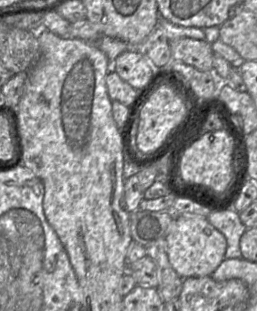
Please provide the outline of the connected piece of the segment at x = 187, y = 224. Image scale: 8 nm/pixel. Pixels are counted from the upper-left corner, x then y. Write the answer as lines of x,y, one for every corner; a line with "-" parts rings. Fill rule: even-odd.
199,214
175,215
165,241
169,262
181,278
211,276
225,259
226,237

